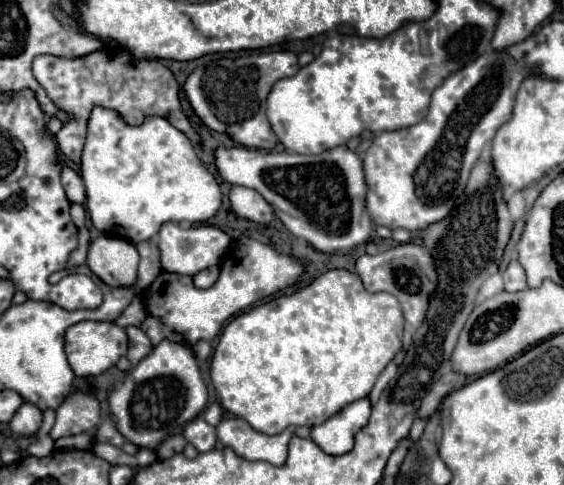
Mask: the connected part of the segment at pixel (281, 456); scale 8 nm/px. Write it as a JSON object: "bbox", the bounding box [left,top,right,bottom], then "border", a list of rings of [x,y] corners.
{"bbox":[217,417,293,467],"border":[[[231,417],[217,425],[217,437],[225,447],[231,447],[243,459],[267,461],[281,467],[287,461],[287,445],[293,431],[285,429],[279,435],[265,435],[255,431],[245,419]]]}

